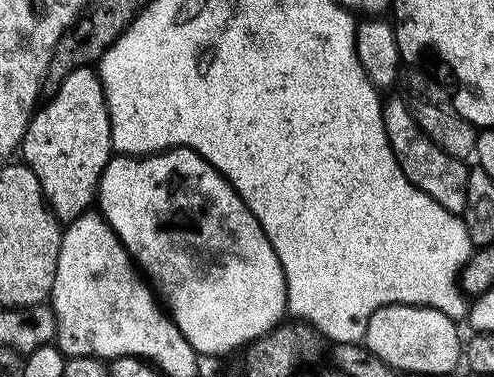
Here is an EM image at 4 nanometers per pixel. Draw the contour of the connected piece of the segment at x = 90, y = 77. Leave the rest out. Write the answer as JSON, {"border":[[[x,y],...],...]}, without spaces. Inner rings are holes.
{"border":[[[92,68],[71,71],[54,93],[57,94],[46,105],[44,102],[29,120],[19,157],[35,171],[53,216],[58,222],[68,223],[94,204],[97,185],[114,148],[105,89]]]}

